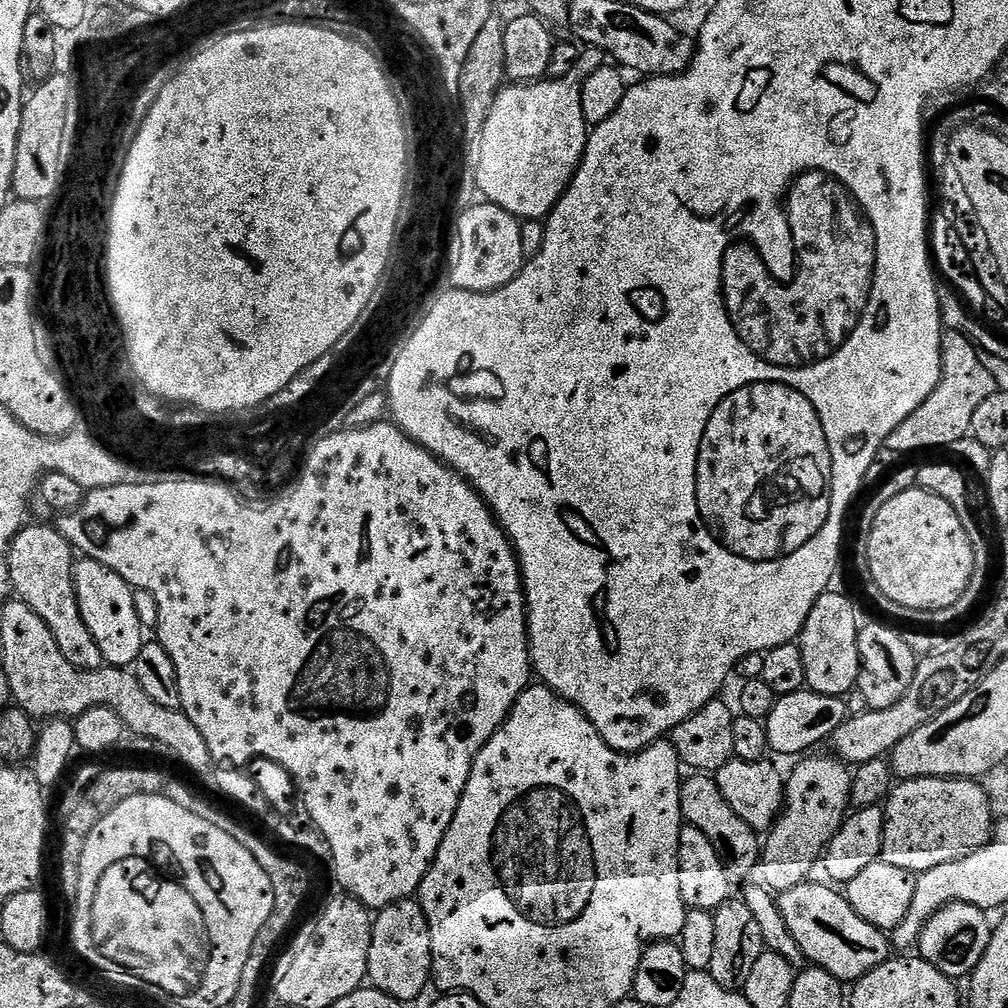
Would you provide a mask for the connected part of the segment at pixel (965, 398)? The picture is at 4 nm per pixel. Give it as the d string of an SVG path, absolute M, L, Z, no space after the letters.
M945 331L940 338L940 353L942 370L938 386L934 386L930 398L926 398L926 402L922 402L922 406L918 406L918 410L914 410L914 414L902 422L902 426L890 433L886 441L887 451L924 454L965 439L971 433L978 406L982 406L982 402L986 402L986 398L998 390L990 370L986 370L978 359L975 345L961 332Z

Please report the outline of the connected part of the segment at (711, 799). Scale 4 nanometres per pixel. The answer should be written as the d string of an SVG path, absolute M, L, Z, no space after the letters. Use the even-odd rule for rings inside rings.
M692 774L680 786L680 809L684 815L684 824L702 830L706 838L710 838L710 846L718 850L718 858L722 858L725 868L733 877L748 876L757 871L762 859L761 837L722 798L722 790L718 790L715 779L708 774Z

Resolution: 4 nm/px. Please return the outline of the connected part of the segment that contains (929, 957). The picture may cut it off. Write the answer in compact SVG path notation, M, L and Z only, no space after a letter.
M948 904L926 922L918 941L918 955L930 962L930 966L942 970L942 974L953 978L971 977L978 962L982 962L982 954L986 954L986 946L990 946L994 924L988 921L988 916L978 906Z

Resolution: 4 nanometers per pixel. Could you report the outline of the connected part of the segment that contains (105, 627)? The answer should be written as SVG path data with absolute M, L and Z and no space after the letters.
M80 558L72 569L76 597L82 618L102 650L105 665L127 669L138 658L138 650L146 642L146 630L138 622L138 610L134 610L134 589L114 570L102 566L97 560Z

